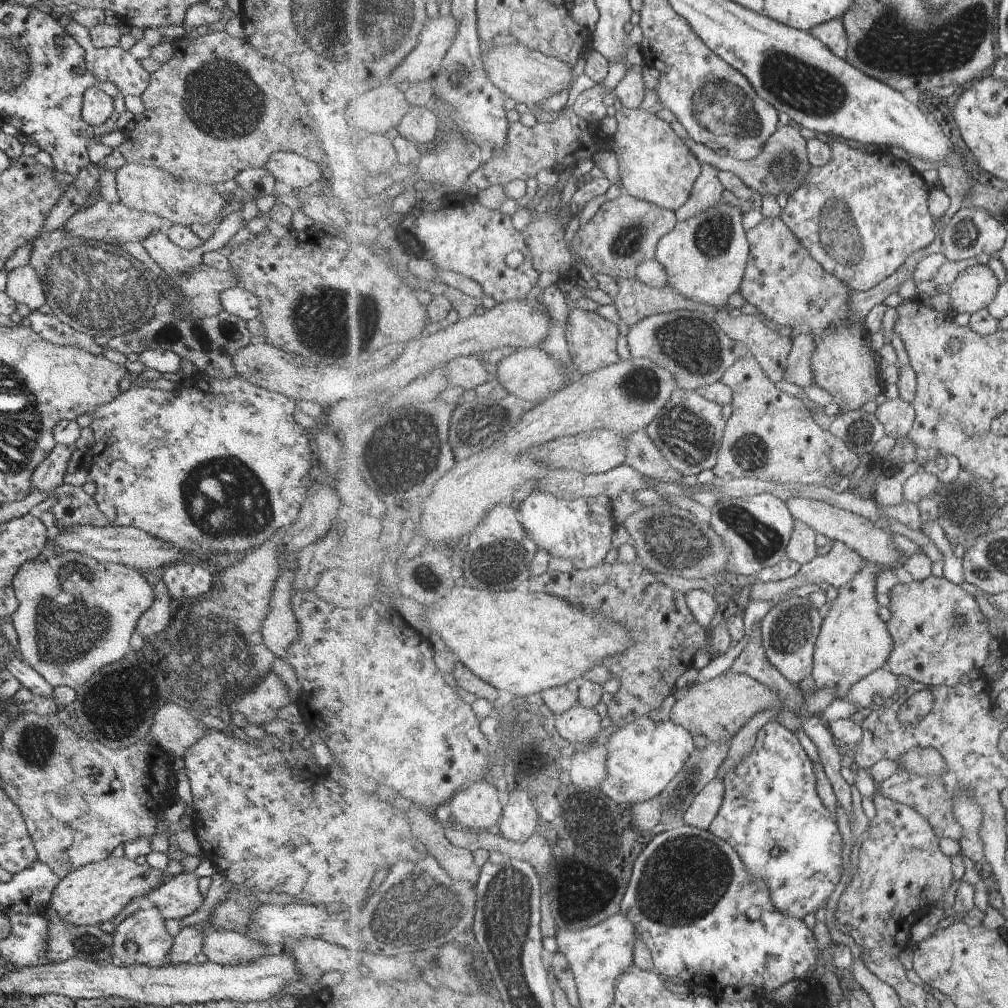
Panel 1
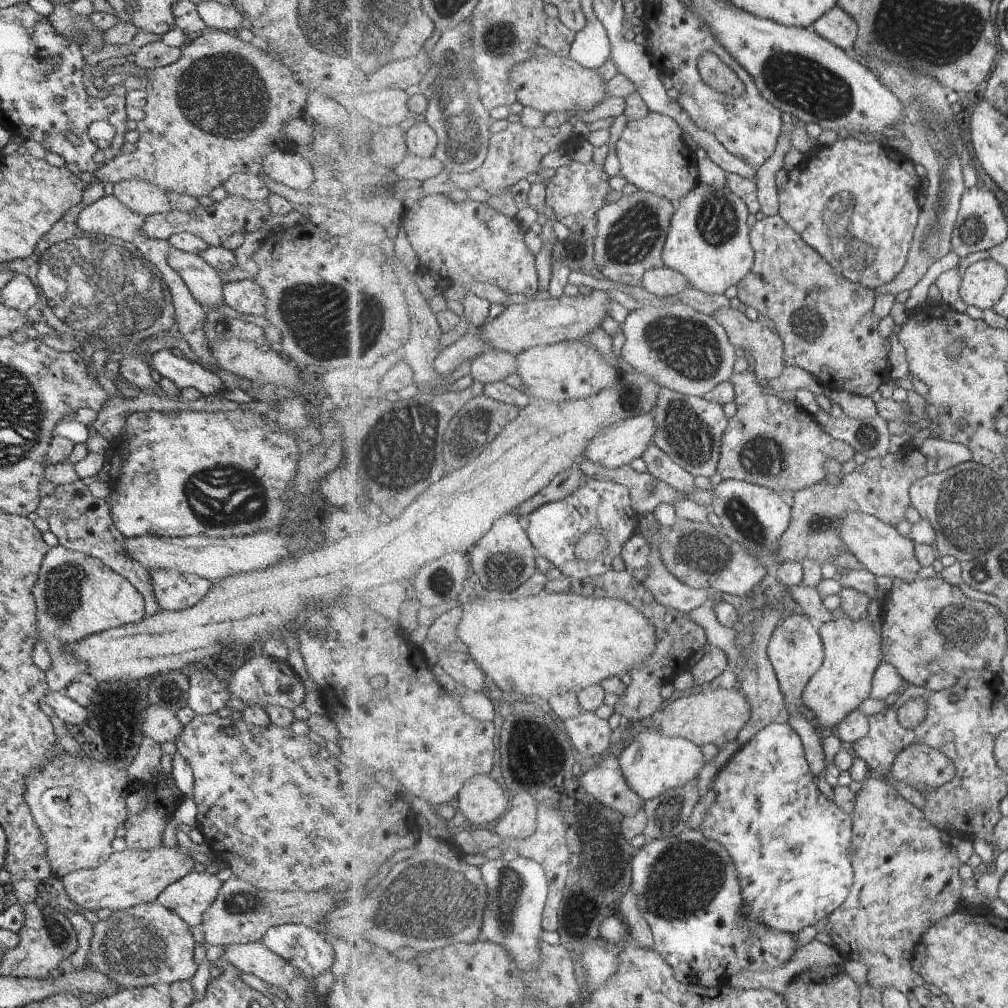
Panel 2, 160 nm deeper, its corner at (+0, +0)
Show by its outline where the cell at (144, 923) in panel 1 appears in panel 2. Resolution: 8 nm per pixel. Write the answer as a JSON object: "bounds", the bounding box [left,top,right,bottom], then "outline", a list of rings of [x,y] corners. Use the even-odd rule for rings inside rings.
{"bounds":[88,901,198,990],"outline":[[[156,901],[112,911],[106,920],[92,925],[92,936],[88,968],[115,981],[120,990],[153,986],[165,988],[171,982],[190,979],[198,967],[193,959],[194,939],[188,926],[174,912],[163,908]]]}

